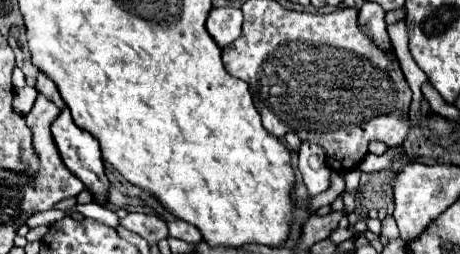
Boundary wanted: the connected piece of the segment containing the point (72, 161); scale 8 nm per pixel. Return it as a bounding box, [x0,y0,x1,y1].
[51,108,111,202]

